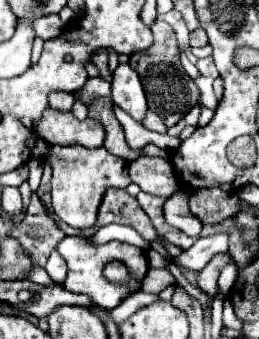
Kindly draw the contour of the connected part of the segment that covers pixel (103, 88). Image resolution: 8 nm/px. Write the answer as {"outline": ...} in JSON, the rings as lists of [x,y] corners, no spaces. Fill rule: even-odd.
{"outline":[[[91,77],[85,81],[85,85],[79,89],[79,93],[73,93],[77,101],[81,103],[89,103],[89,99],[95,97],[111,97],[111,85],[107,83],[107,79],[103,81],[101,77]]]}

